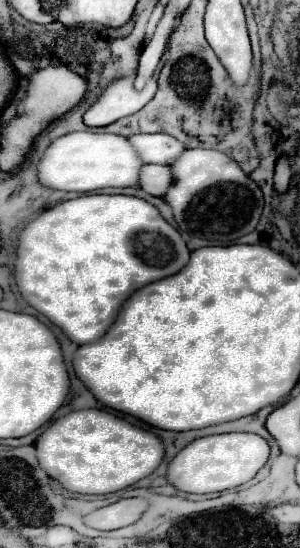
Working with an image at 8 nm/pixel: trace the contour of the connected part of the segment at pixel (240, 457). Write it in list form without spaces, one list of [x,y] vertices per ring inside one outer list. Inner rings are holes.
[[[231,432],[231,434],[205,436],[205,438],[193,440],[189,446],[177,452],[177,456],[169,462],[167,480],[177,490],[181,490],[181,486],[197,486],[197,492],[191,492],[191,494],[221,492],[227,488],[235,488],[233,476],[237,476],[237,486],[241,486],[239,484],[241,476],[245,476],[247,478],[245,482],[249,482],[257,474],[257,470],[267,462],[267,458],[269,458],[269,444],[257,434]],[[221,478],[229,478],[229,480],[221,480]],[[217,480],[219,480],[219,486],[217,486]],[[223,482],[227,482],[227,486]]]

